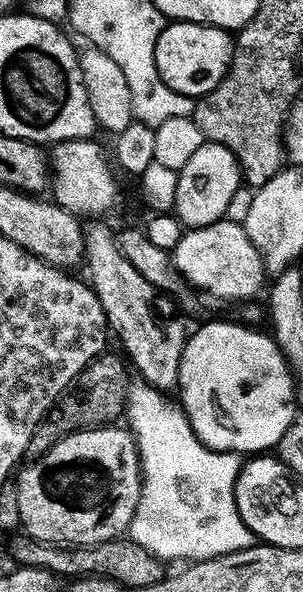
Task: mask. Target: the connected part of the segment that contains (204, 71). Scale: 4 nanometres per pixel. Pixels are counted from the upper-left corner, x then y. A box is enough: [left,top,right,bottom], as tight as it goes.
[155,22,234,101]

